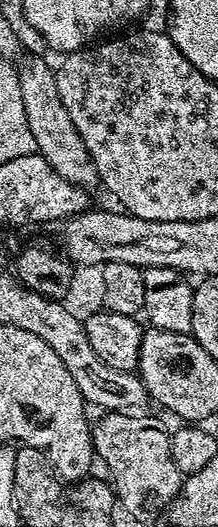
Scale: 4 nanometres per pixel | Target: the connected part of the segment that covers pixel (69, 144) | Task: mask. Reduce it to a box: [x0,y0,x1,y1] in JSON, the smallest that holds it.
[18,56,99,187]

